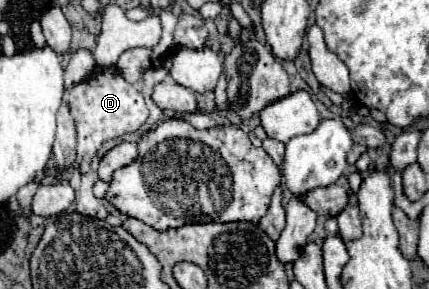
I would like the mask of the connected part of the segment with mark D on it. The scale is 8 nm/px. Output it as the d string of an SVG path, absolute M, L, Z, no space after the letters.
M99 68L91 74L85 82L67 90L67 102L71 106L71 114L77 124L77 160L75 166L81 162L91 162L95 152L101 148L103 142L111 138L119 138L127 132L135 132L147 120L147 106L137 86L123 80L123 76L113 68Z

